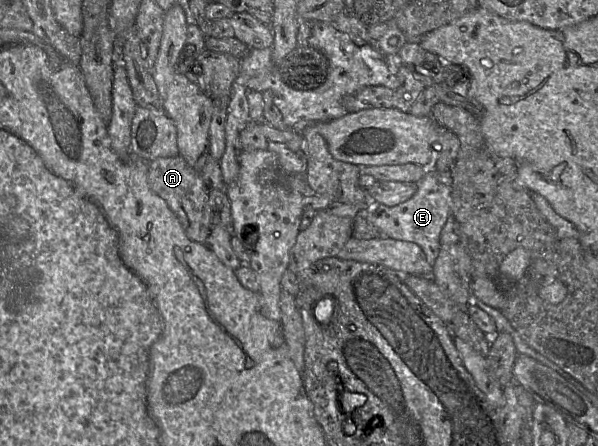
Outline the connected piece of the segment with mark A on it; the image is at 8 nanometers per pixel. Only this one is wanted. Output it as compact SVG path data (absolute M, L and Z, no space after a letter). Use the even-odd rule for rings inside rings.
M181 155L157 158L149 163L148 183L176 214L187 237L194 242L205 244L212 227L213 211L209 200L209 189L199 172Z

